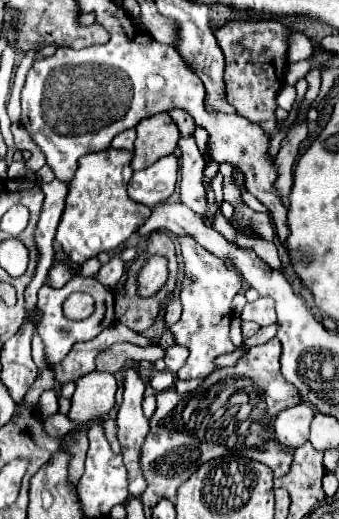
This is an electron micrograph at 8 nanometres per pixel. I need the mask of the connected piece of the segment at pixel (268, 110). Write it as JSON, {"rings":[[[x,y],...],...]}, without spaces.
{"rings":[[[241,21],[229,23],[215,31],[219,39],[219,47],[225,55],[225,85],[227,85],[227,99],[233,99],[233,107],[251,123],[263,127],[263,131],[271,133],[277,129],[275,119],[275,97],[283,85],[283,73],[287,63],[287,37],[289,27],[277,21]]]}

